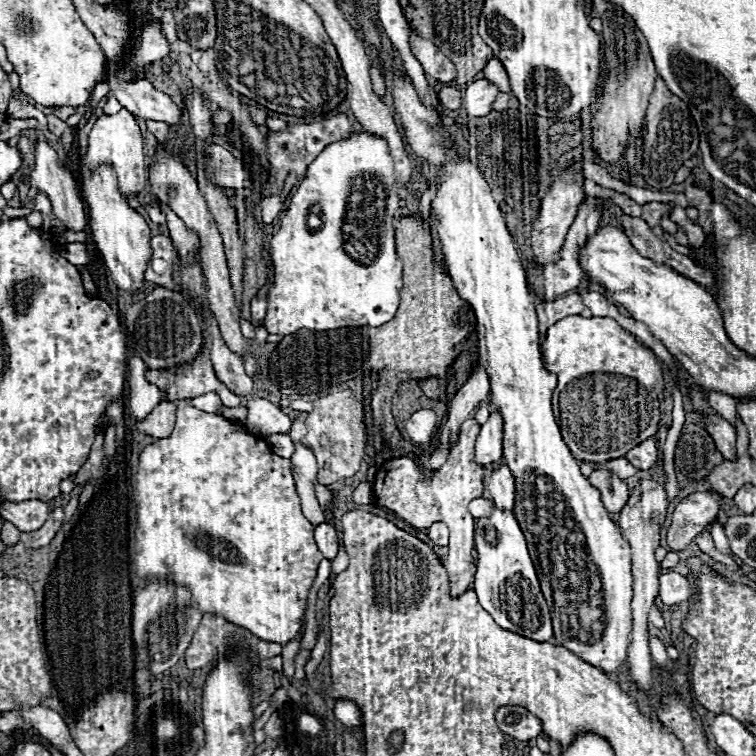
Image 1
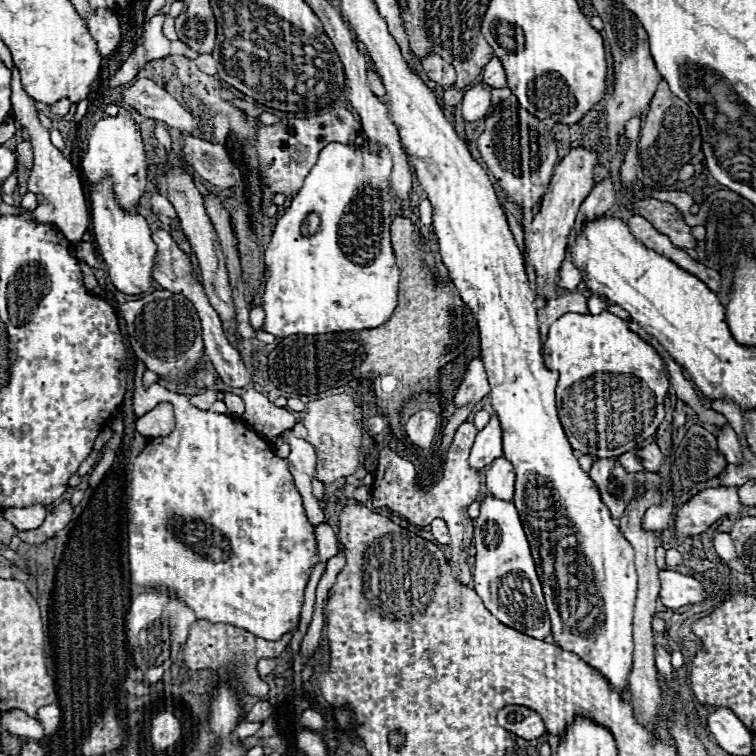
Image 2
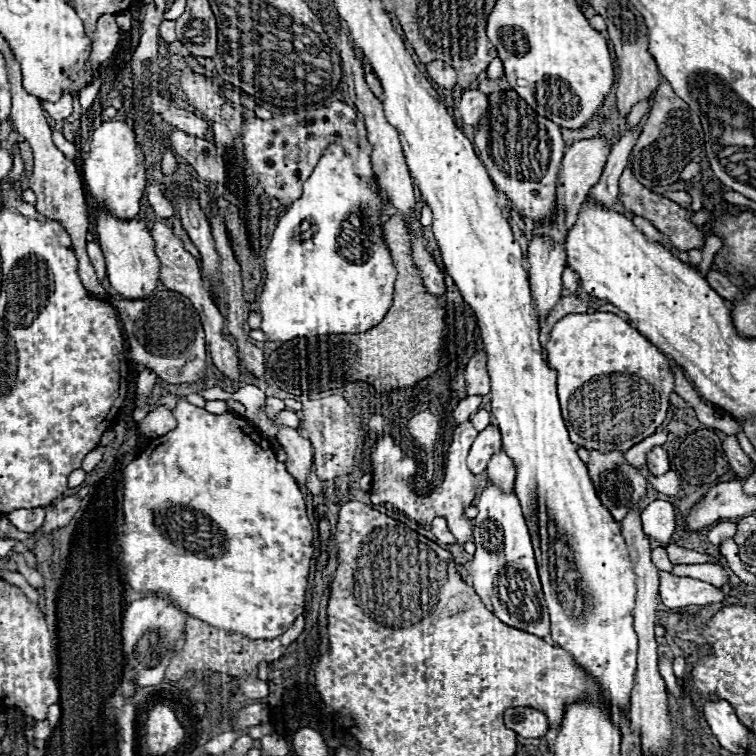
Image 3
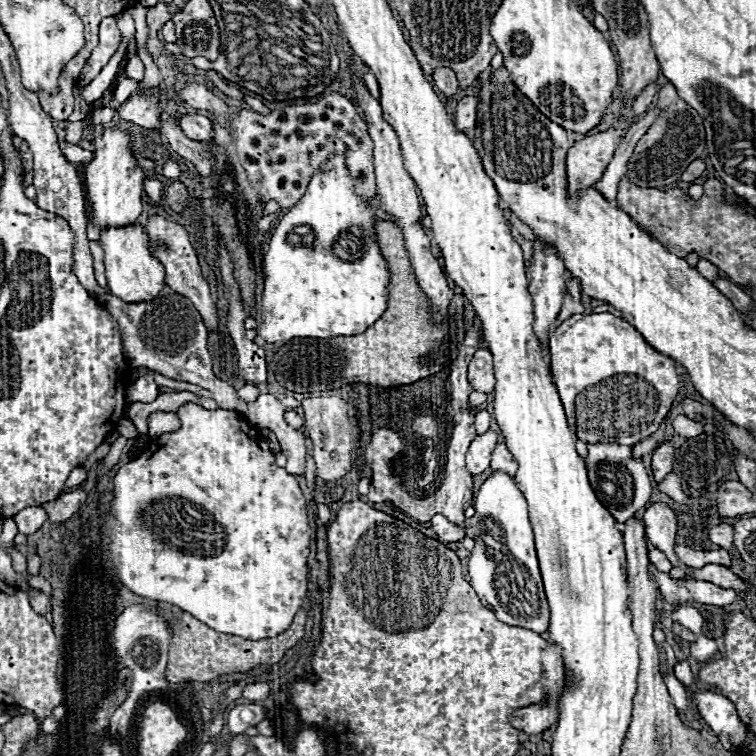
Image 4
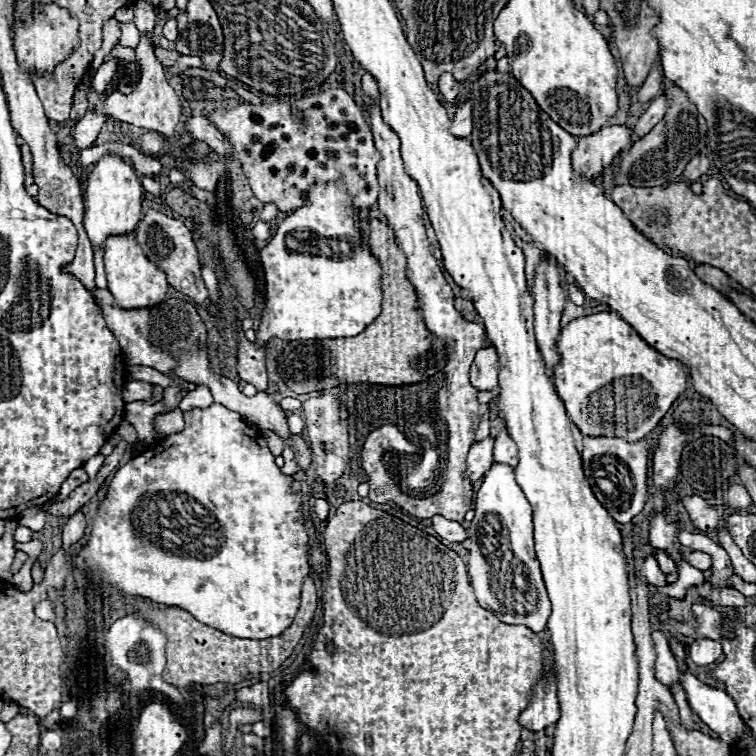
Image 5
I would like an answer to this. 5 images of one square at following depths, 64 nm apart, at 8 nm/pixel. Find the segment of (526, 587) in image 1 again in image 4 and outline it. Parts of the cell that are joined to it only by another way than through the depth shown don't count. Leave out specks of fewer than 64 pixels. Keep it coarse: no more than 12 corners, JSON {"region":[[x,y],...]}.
{"region":[[496,472],[470,526],[470,584],[500,622],[546,632],[524,496]]}

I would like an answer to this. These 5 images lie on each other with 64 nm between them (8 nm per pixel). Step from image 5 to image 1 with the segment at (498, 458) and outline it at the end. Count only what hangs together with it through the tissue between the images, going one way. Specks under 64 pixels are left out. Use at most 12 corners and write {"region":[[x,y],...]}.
{"region":[[506,464],[486,476],[500,510],[514,508],[514,476]]}

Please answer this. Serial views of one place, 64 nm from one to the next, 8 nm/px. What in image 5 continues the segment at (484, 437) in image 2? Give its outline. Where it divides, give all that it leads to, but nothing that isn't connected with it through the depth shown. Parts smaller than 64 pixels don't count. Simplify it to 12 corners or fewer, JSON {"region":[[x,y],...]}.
{"region":[[494,436],[472,444],[466,458],[472,482],[488,472]]}

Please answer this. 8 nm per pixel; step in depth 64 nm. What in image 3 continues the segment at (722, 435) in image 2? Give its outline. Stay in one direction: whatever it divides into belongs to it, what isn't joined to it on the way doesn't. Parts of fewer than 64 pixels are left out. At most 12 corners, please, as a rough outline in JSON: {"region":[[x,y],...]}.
{"region":[[734,436],[722,440],[730,468],[738,476],[754,472],[752,460]]}

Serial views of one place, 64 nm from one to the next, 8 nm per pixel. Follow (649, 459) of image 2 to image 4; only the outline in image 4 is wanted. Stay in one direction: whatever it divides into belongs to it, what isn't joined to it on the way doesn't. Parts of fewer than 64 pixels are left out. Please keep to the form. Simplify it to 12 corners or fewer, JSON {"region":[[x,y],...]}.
{"region":[[662,442],[652,454],[656,482],[672,472],[674,448]]}

